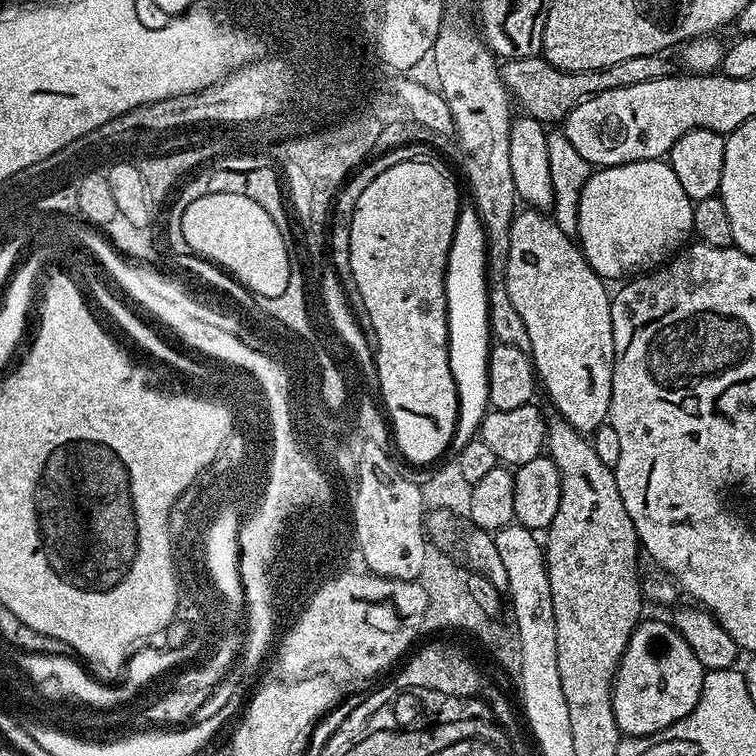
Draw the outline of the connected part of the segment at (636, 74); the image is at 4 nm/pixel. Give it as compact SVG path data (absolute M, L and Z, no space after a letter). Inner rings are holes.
M664 54L655 56L639 56L625 58L622 62L614 62L614 66L595 68L585 72L567 72L558 70L543 55L527 56L521 60L504 60L500 64L500 77L508 95L518 105L525 116L532 116L545 126L556 126L564 121L584 100L602 94L606 90L618 90L622 86L638 86L638 82L657 80L663 76L673 75L674 68Z

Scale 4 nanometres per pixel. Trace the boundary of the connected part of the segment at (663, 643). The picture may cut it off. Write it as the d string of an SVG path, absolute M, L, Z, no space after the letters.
M641 619L634 634L630 634L630 642L622 654L616 680L612 684L612 709L621 733L625 737L652 736L666 726L686 718L686 714L690 714L698 706L698 698L704 689L705 671L702 662L698 662L698 654L690 650L686 638L682 638L682 634L678 634L678 630L667 619Z

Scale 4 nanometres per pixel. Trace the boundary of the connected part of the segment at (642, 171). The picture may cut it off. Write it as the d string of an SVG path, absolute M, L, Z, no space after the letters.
M663 159L600 168L582 186L576 207L580 250L605 281L620 282L633 274L647 274L689 243L693 203L682 190L678 174Z

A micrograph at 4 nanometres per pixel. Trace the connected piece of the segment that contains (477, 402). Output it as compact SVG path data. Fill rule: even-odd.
M471 203L460 205L456 219L456 229L452 239L452 249L448 255L448 277L444 280L448 295L448 357L450 370L456 383L456 429L450 445L453 453L462 450L466 442L477 439L480 424L489 411L488 403L488 353L490 351L490 333L488 331L488 281L484 278L484 227L480 215Z

